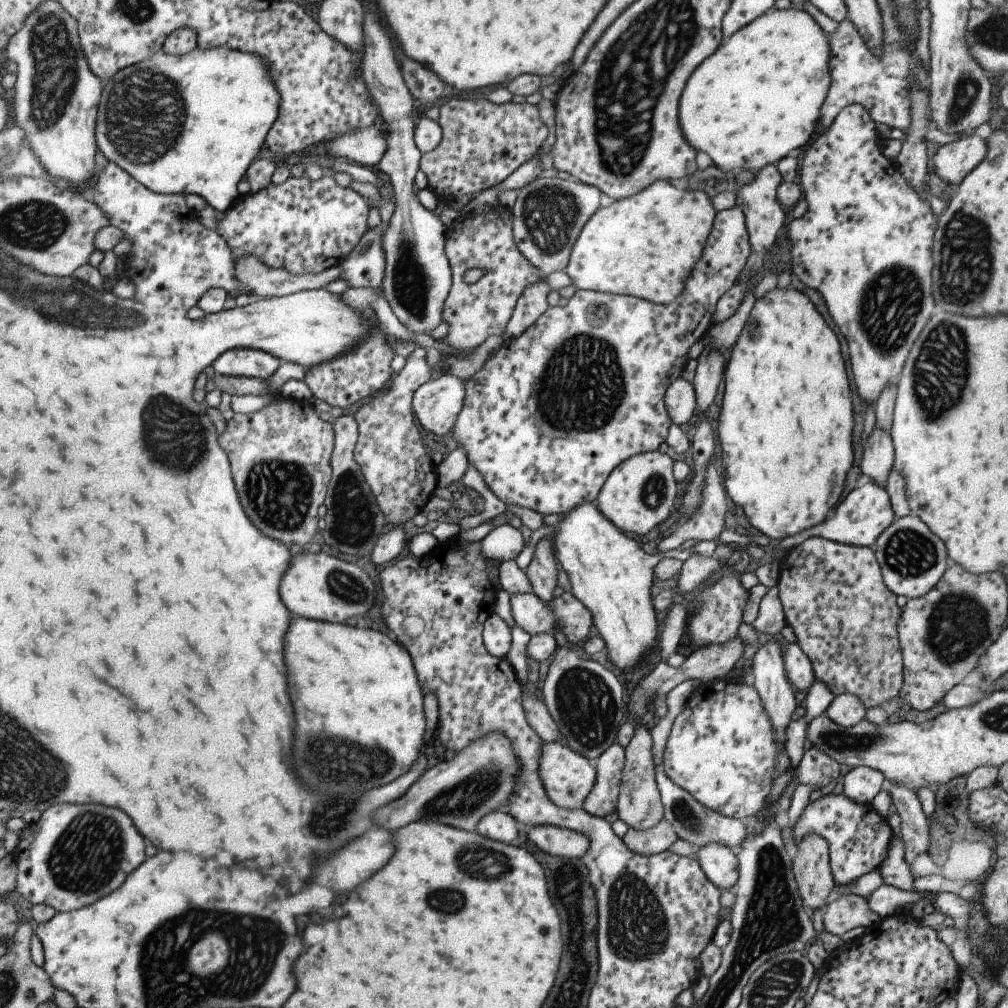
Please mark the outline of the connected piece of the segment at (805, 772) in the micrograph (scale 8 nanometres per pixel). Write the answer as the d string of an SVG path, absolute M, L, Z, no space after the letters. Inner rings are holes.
M811 745L804 751L794 771L797 773L797 784L813 784L813 786L820 786L817 790L821 790L838 776L839 765L835 759Z

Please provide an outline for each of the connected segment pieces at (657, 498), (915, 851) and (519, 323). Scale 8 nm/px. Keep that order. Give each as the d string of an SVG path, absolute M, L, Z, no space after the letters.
M658 451L637 453L622 460L601 485L593 502L596 509L621 532L654 534L655 526L671 516L678 504L672 463L666 453Z
M886 781L883 788L889 791L891 809L895 810L900 818L900 840L904 852L904 861L912 874L917 878L911 863L919 854L929 854L929 832L927 821L921 811L921 805L914 792L910 792L899 785L892 785Z
M544 277L528 287L516 303L514 315L511 316L505 332L501 335L503 343L517 338L526 328L529 328L548 307L545 296L550 291Z

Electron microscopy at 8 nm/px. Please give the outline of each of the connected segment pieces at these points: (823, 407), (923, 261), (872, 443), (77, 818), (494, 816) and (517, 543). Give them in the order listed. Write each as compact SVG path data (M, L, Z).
M790 286L784 289L774 287L761 298L754 299L754 305L748 314L747 324L739 333L738 339L731 347L729 359L724 364L723 399L715 423L715 439L718 444L717 462L722 470L723 488L731 504L741 506L743 515L755 529L759 530L768 540L775 543L787 536L793 536L801 530L825 520L825 514L839 502L839 493L845 473L851 466L851 428L853 428L853 408L851 408L851 390L845 374L845 364L839 354L839 344L835 334L823 322L819 312L805 294Z
M845 105L835 115L832 123L815 138L814 143L809 146L809 150L804 156L798 157L797 183L802 191L801 198L806 202L806 211L803 216L790 220L789 224L787 224L786 235L789 239L789 246L791 246L791 270L806 287L811 287L821 293L826 307L829 308L829 314L831 314L833 322L839 326L843 338L847 340L849 364L851 364L853 384L857 388L857 396L863 400L863 404L873 405L873 408L882 391L891 387L891 384L895 384L895 380L897 380L897 376L901 372L901 366L905 362L905 356L909 354L911 344L919 336L921 328L925 326L925 322L931 316L931 310L935 306L933 296L931 296L931 276L929 274L931 274L931 266L933 266L931 251L934 230L937 224L937 217L933 217L927 201L922 199L907 183L905 177L899 172L896 161L886 159L886 156L882 153L881 147L884 142L877 134L875 123L869 118L867 109L864 109L861 105Z
M874 424L871 435L863 444L860 474L869 476L878 486L883 486L884 480L892 470L893 447L889 431L878 429Z
M57 804L42 812L36 823L27 825L20 837L21 842L14 852L20 870L16 892L33 905L48 904L59 913L79 910L109 896L147 860L145 838L131 816L103 804Z
M495 809L478 822L477 830L488 839L511 844L517 838L518 824L509 813Z
M505 521L496 524L480 543L488 560L497 560L499 564L514 561L525 544L521 533Z

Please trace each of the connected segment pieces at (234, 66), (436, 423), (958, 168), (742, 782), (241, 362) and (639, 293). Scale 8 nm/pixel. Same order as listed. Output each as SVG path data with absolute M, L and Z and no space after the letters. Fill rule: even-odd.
M227 47L197 48L184 55L172 55L163 49L157 51L150 59L129 68L118 71L113 79L104 82L102 103L98 114L98 148L109 162L116 162L127 172L131 173L141 184L148 186L155 192L165 194L197 194L207 200L215 210L226 213L239 200L239 182L245 178L249 166L255 161L259 152L265 146L267 135L278 122L280 107L282 106L282 92L272 75L272 64L267 57L256 52L242 51Z
M441 374L428 380L414 394L414 414L427 431L441 437L451 435L466 396L466 382Z
M971 135L963 137L957 141L951 141L944 145L939 145L935 150L933 157L933 173L944 181L947 187L953 189L953 194L956 186L963 180L963 177L985 156L986 144L979 136Z
M723 678L718 681L709 681L707 683L699 683L698 687L695 687L692 695L684 703L681 712L675 716L662 755L662 771L664 775L679 788L687 791L701 806L715 811L724 817L731 817L744 822L747 818L760 812L760 809L764 808L770 790L772 789L772 782L776 775L776 756L784 750L783 743L776 743L774 739L774 728L770 723L768 714L763 708L759 695L753 685L743 683L741 680L733 680L731 678Z
M234 348L224 352L211 370L225 376L269 378L281 366L278 356L254 348Z
M668 181L654 182L635 196L598 207L581 227L563 271L576 288L667 304L683 288L683 280L699 258L715 215L704 192L675 189Z

